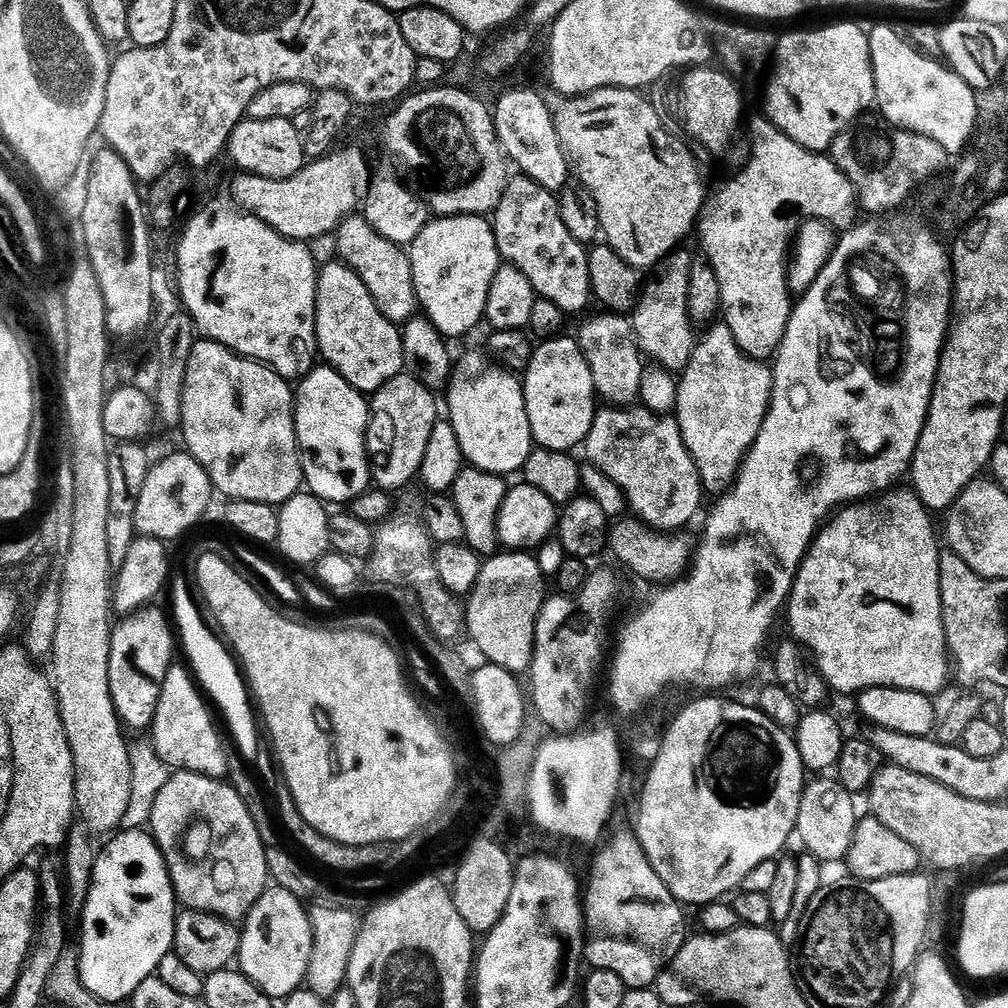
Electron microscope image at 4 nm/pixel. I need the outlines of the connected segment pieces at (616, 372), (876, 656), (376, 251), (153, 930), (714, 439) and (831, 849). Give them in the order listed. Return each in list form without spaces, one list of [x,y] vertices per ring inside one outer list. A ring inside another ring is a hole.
[[[600,314],[588,320],[580,328],[578,343],[586,362],[590,366],[590,374],[594,378],[597,397],[612,406],[632,406],[640,399],[640,387],[646,369],[646,360],[642,355],[636,335],[632,329],[632,321],[624,314]]]
[[[893,487],[891,490],[879,493],[871,498],[853,502],[841,507],[817,532],[815,540],[808,547],[808,553],[800,564],[795,582],[792,583],[792,594],[788,598],[788,628],[792,631],[791,639],[795,643],[806,646],[807,651],[816,655],[814,668],[822,677],[825,685],[836,692],[853,692],[859,694],[867,688],[897,688],[921,692],[924,696],[935,697],[950,680],[950,657],[944,643],[944,619],[942,618],[942,598],[938,582],[938,558],[942,551],[941,545],[936,545],[936,532],[932,529],[933,517],[924,503],[917,498],[911,487]]]
[[[353,214],[343,220],[334,233],[336,248],[340,251],[339,259],[348,264],[366,282],[366,290],[374,298],[378,310],[387,320],[397,326],[404,325],[418,312],[418,301],[414,290],[414,274],[410,270],[410,258],[401,245],[390,242],[370,226],[363,215]]]
[[[120,830],[112,838],[96,857],[88,899],[82,907],[84,921],[80,924],[78,947],[80,978],[86,990],[108,1003],[118,1003],[127,1001],[142,982],[155,976],[158,962],[173,951],[178,901],[164,856],[147,831]]]
[[[717,322],[705,336],[701,335],[697,339],[690,362],[678,376],[674,418],[686,442],[686,450],[692,455],[696,469],[700,471],[700,479],[705,485],[727,485],[735,477],[742,454],[751,448],[753,440],[756,439],[758,422],[763,420],[768,412],[768,403],[771,400],[771,367],[765,361],[755,360],[746,355],[738,346],[738,342],[734,342],[734,334],[730,334],[728,324]]]
[[[812,778],[805,783],[804,793],[800,799],[800,809],[796,819],[798,840],[805,844],[807,851],[821,862],[827,860],[843,861],[848,854],[852,834],[856,829],[858,813],[853,793],[840,785],[839,779]]]

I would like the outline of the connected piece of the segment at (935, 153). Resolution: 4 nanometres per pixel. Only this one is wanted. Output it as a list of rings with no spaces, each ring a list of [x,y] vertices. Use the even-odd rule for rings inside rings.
[[[865,114],[845,126],[836,135],[830,149],[830,159],[836,168],[852,183],[856,189],[859,207],[864,207],[870,214],[880,214],[883,208],[896,210],[908,195],[917,191],[917,184],[922,177],[935,175],[947,169],[950,154],[934,138],[922,134],[904,132],[900,128],[885,126],[886,121],[879,114]],[[860,128],[876,128],[873,132],[864,132]]]

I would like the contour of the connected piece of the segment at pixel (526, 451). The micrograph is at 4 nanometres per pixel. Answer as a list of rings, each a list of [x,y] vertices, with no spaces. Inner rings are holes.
[[[472,352],[455,361],[446,395],[446,419],[454,426],[454,434],[458,434],[465,461],[496,476],[508,478],[511,472],[519,473],[534,449],[523,383],[487,355]]]

